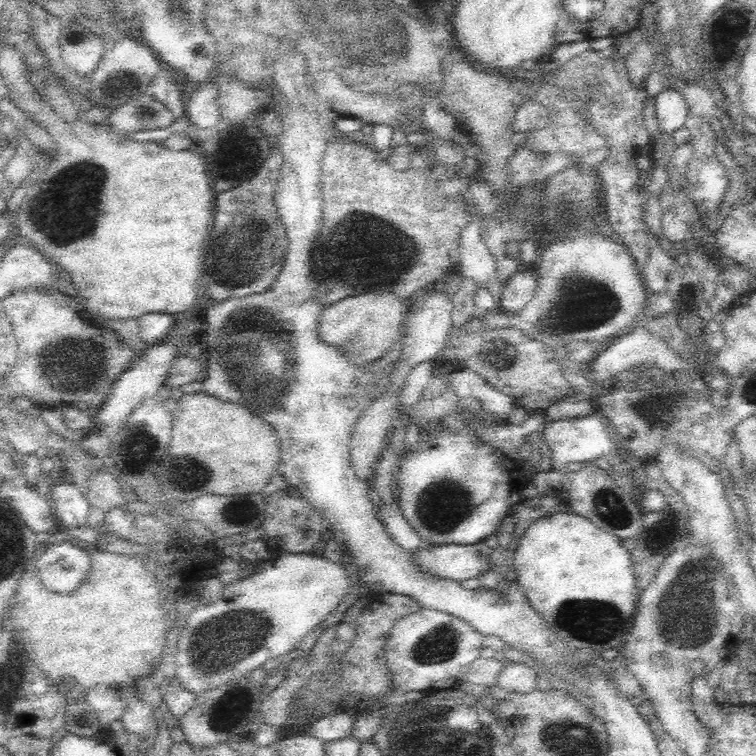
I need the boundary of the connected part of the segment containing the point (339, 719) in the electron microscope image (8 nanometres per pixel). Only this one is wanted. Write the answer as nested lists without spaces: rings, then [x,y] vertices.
[[[324,711],[317,715],[316,720],[310,722],[304,730],[326,744],[351,736],[354,721],[355,717],[352,715],[333,715],[329,711]]]

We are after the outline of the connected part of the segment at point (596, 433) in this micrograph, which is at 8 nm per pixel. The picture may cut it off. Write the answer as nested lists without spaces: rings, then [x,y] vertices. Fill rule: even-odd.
[[[597,412],[590,416],[544,421],[542,430],[542,440],[546,444],[546,449],[552,451],[552,468],[559,471],[562,471],[564,464],[568,462],[588,462],[588,460],[597,460],[602,454],[607,457],[616,454],[616,437],[605,418]]]

